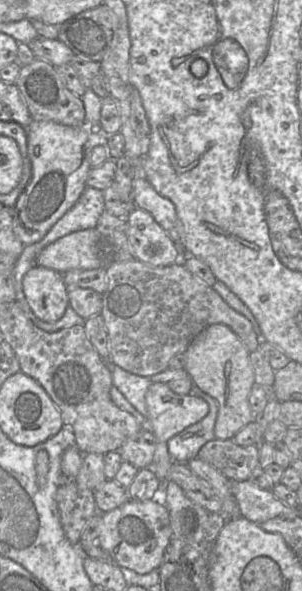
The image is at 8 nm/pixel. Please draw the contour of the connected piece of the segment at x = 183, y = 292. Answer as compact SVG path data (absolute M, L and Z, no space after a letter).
M133 259L110 263L105 270L107 288L101 293L100 315L107 331L108 362L111 365L143 377L163 372L169 369L169 362L175 355L183 354L193 339L213 324L228 326L250 352L260 347L262 339L255 326L232 309L212 286L195 278L180 261L170 266L157 267Z

